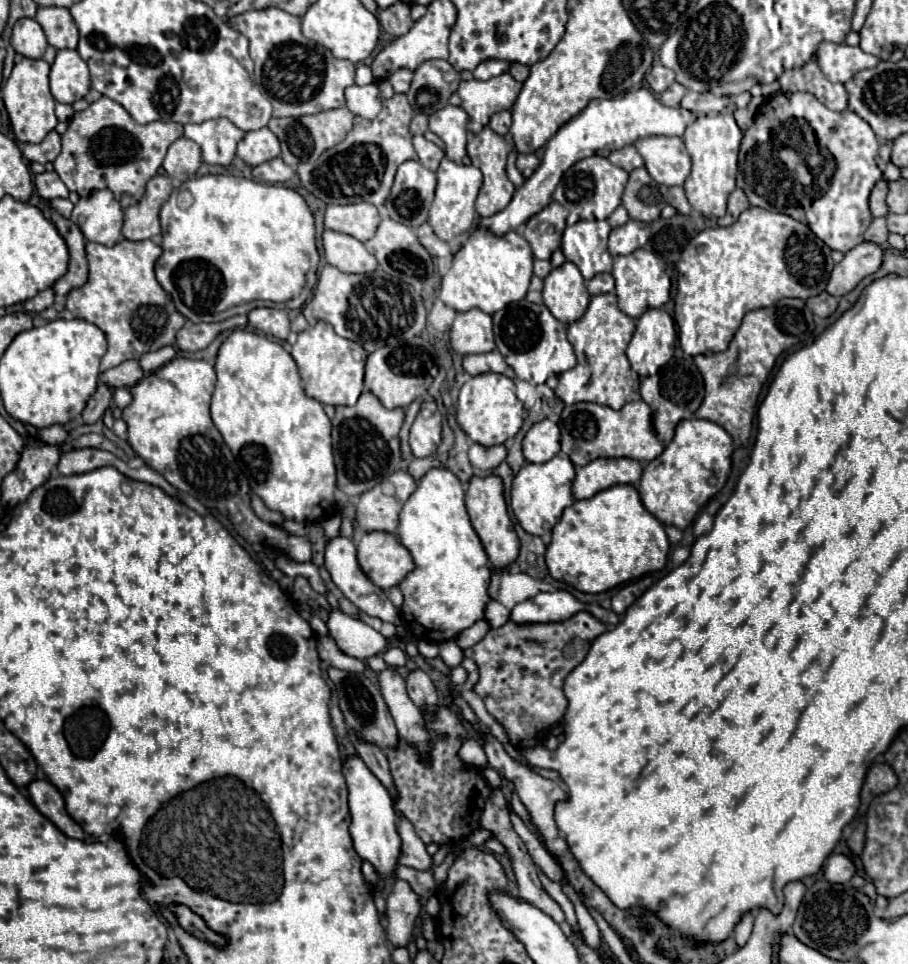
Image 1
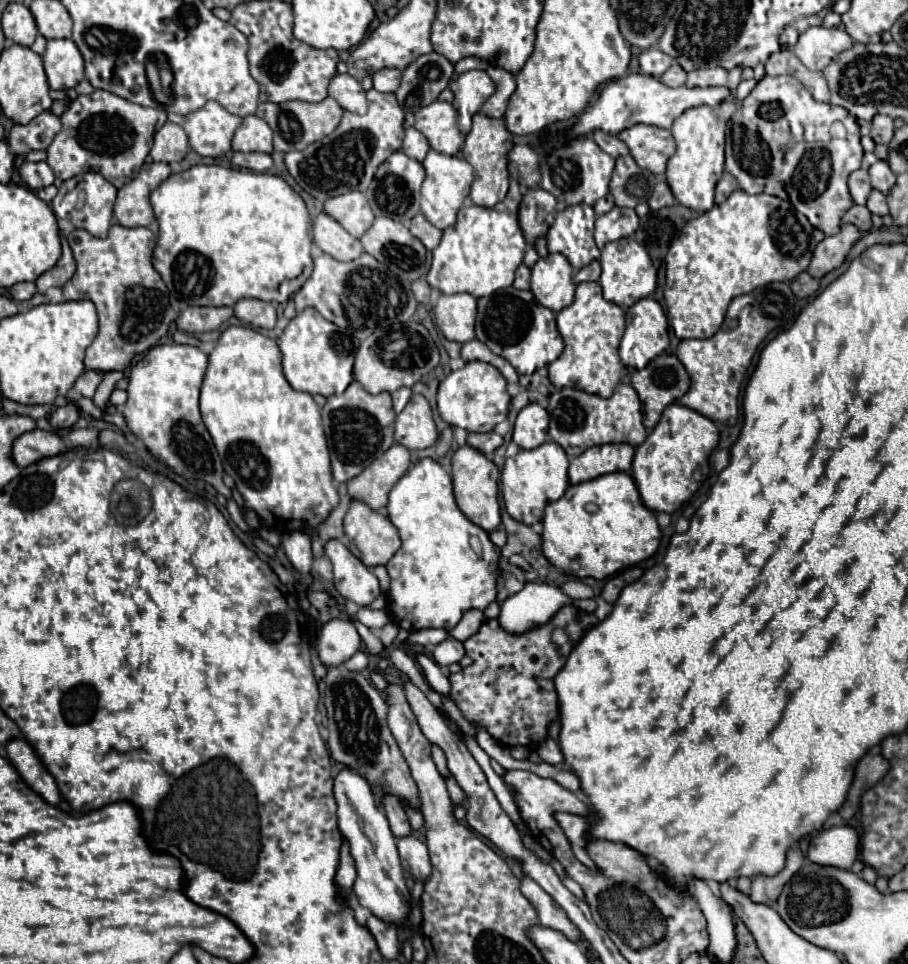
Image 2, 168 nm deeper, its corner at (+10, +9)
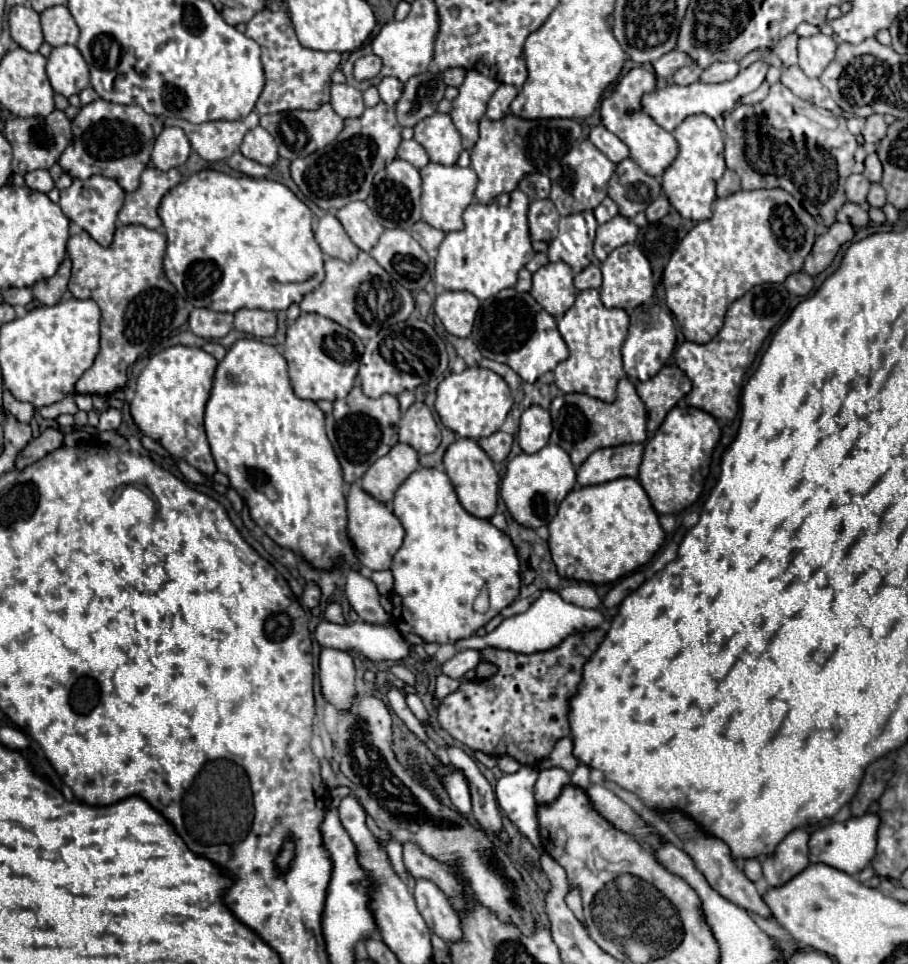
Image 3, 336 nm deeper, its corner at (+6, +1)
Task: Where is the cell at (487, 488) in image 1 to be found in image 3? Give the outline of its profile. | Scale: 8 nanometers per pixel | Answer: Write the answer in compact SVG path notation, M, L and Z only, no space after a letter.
M459 439L449 445L443 457L445 473L449 475L457 497L467 513L479 519L491 519L497 513L497 493L499 493L499 475L493 467L493 461L485 455L485 451L473 439Z

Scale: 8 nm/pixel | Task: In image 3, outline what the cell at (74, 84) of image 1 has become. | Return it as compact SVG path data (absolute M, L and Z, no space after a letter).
M75 45L55 47L47 59L47 77L55 93L71 97L89 87L89 67Z

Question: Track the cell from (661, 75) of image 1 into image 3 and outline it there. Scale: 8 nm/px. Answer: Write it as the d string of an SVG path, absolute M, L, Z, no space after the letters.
M669 51L669 53L665 53L661 59L657 59L657 61L653 63L653 71L655 71L657 77L667 79L667 77L671 77L677 69L685 67L685 63L691 63L691 59L689 59L687 55L681 55L681 51Z

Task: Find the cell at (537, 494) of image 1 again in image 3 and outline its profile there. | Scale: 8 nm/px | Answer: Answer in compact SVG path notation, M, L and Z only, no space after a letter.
M547 445L537 453L521 453L508 462L505 475L501 479L501 498L517 523L529 529L539 529L553 519L557 507L573 487L575 467L569 455L557 445Z

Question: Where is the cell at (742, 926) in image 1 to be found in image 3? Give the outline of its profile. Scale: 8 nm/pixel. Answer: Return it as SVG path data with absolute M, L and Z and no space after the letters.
M747 859L741 863L741 869L745 873L745 877L753 883L757 883L763 875L761 875L761 861L759 859Z

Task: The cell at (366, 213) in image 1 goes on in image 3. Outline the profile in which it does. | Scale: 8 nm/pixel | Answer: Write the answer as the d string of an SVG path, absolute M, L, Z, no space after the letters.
M365 201L347 203L345 207L337 209L335 217L343 225L343 229L347 231L351 241L363 251L369 251L377 243L377 239L383 231L381 223L377 221L377 217L373 215L373 211L367 207Z

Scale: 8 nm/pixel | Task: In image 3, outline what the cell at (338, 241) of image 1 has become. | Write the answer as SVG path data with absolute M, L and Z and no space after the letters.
M327 213L319 219L315 229L315 239L325 255L341 259L341 261L355 261L359 255L359 247L345 235L345 229L341 227L339 219L333 213Z

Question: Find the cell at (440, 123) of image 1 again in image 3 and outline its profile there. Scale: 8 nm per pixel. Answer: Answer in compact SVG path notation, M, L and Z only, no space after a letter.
M433 113L431 117L425 117L421 123L415 125L415 141L419 141L425 151L429 153L429 159L435 163L445 163L445 165L455 165L459 153L463 151L461 145L461 135L457 131L457 127L453 125L451 117L445 113Z

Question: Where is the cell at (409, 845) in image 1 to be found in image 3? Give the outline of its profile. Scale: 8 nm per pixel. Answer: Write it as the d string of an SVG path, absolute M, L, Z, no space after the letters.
M429 879L415 881L415 901L425 923L443 941L461 939L461 925L455 909L451 907L447 895Z

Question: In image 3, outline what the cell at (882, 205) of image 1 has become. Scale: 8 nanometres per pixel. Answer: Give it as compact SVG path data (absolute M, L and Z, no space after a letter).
M851 175L845 185L847 199L857 205L863 205L867 201L869 189L871 189L871 183L869 183L869 179L865 179L865 175Z

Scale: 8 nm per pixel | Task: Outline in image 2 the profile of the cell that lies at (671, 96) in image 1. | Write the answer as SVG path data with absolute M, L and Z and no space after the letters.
M673 63L673 65L669 67L669 71L665 71L665 73L661 75L661 81L663 81L665 85L669 85L669 87L681 87L681 85L685 83L685 79L687 79L687 73L685 73L685 69L683 69L679 63Z

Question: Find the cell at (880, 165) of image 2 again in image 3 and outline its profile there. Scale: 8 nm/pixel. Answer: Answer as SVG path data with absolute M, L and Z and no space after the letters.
M871 153L867 159L865 159L865 171L863 175L873 181L873 183L881 183L881 177L883 177L883 167L881 167L881 161L875 153Z

